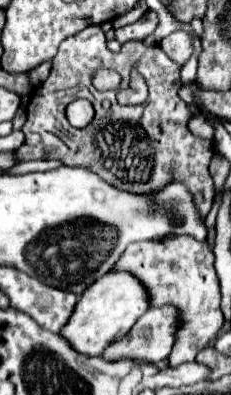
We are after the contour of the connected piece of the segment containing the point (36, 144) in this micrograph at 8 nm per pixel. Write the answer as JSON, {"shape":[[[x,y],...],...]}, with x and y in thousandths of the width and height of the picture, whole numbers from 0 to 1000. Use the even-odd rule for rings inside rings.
{"shape":[[[377,66],[368,76],[281,96],[255,116],[247,142],[229,147],[229,172],[221,172],[221,192],[169,218],[152,223],[152,233],[134,238],[134,253],[117,263],[117,309],[100,319],[108,349],[117,359],[74,380],[82,405],[264,405],[290,420],[359,420],[403,430],[411,441],[437,441],[437,451],[455,451],[463,461],[489,461],[489,471],[524,471],[524,481],[558,481],[584,486],[584,471],[602,491],[610,486],[662,486],[688,481],[688,471],[714,471],[732,461],[749,461],[749,451],[766,451],[775,461],[801,461],[818,471],[818,481],[835,481],[844,491],[844,511],[861,522],[861,532],[879,542],[905,537],[922,496],[931,496],[931,476],[922,476],[922,456],[905,446],[905,410],[922,400],[922,359],[844,344],[810,314],[835,299],[827,278],[810,273],[810,263],[775,248],[775,223],[784,223],[784,162],[732,152],[732,142],[680,116],[636,116],[619,111],[619,101],[558,101],[524,116],[524,132],[472,132],[455,122],[455,86],[429,66]],[[576,152],[593,152],[593,177],[602,187],[636,192],[636,218],[645,218],[645,248],[628,263],[602,268],[515,268],[506,253],[489,248],[489,233],[429,233],[403,223],[394,213],[394,187],[420,172],[481,172],[506,177],[532,192],[532,223],[558,213],[558,182],[576,172]],[[333,248],[377,248],[403,273],[411,273],[411,304],[394,309],[394,319],[333,329],[316,324],[290,299],[281,299],[281,273],[299,258],[333,253]],[[446,248],[481,248],[489,268],[472,284],[455,284],[437,273],[437,253]]]}

